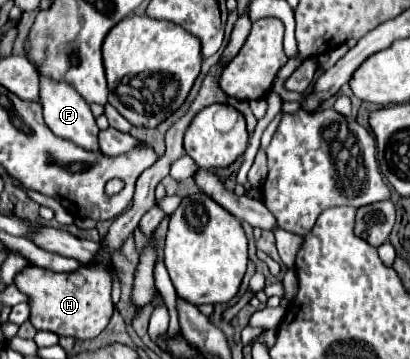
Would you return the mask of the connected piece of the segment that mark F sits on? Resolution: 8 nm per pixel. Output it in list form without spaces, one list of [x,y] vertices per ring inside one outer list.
[[[41,76],[41,106],[43,106],[45,122],[53,134],[57,134],[59,138],[71,140],[89,152],[99,152],[99,138],[97,138],[99,128],[93,116],[101,116],[103,106],[91,104],[91,110],[89,110],[89,104],[71,86],[67,86],[65,82],[51,82],[49,78],[43,78],[43,76]]]

